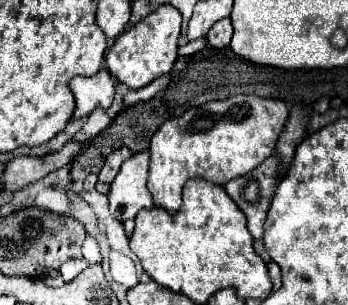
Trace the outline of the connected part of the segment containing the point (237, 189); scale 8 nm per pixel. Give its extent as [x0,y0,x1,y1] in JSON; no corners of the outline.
[224,155,278,239]

